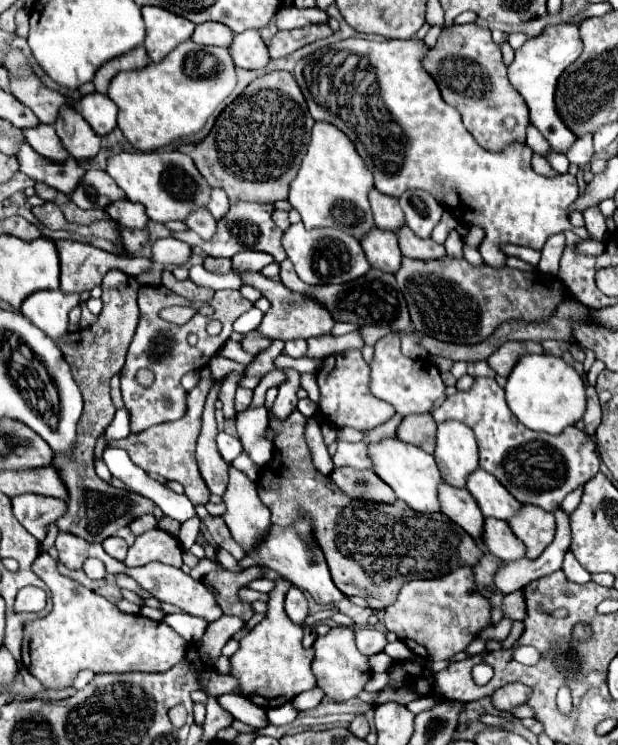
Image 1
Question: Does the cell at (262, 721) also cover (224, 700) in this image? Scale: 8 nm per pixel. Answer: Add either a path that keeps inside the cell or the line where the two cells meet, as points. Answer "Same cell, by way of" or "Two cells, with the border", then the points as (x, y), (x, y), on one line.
Same cell, by way of (243, 710)

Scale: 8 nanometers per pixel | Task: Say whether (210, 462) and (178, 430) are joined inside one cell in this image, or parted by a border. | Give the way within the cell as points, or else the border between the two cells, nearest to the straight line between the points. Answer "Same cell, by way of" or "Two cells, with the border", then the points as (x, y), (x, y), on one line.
Two cells, with the border (212, 494), (207, 484), (204, 484), (196, 464), (196, 444), (202, 429), (202, 414), (206, 400), (216, 380)

